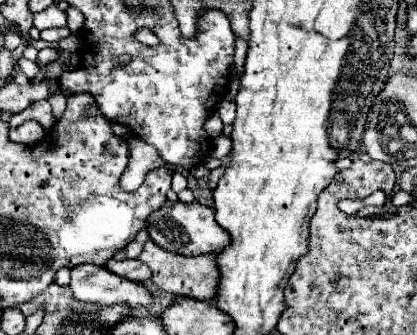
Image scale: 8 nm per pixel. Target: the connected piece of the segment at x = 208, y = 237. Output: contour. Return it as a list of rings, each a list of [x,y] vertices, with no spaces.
[[[165,202],[151,218],[149,218],[149,234],[151,240],[165,250],[187,254],[187,256],[199,256],[199,254],[219,254],[227,242],[231,242],[231,236],[225,228],[221,228],[215,222],[215,212],[199,202],[183,204],[183,202]]]

